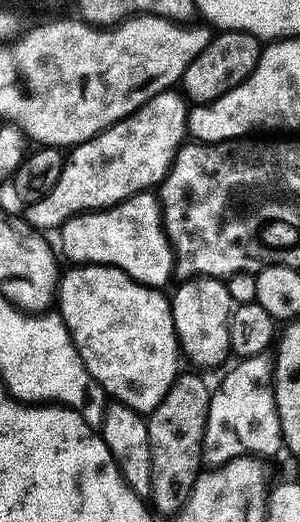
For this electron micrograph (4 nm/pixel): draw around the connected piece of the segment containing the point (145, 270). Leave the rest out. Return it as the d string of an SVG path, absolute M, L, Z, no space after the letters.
M155 194L131 195L112 207L99 211L86 211L67 219L59 228L59 250L76 265L117 267L145 287L163 288L163 283L174 275L174 252L164 231L164 217L160 200Z

